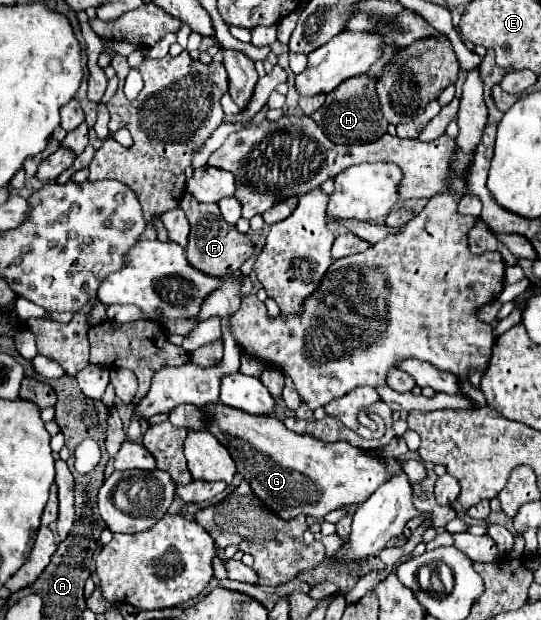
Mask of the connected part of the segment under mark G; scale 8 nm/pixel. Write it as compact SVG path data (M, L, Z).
M223 403L209 411L215 413L215 425L209 431L227 447L237 463L237 471L249 481L257 499L285 521L299 513L323 519L333 509L359 505L389 477L377 455L349 443L327 445L315 437L297 435L275 415L249 415Z

